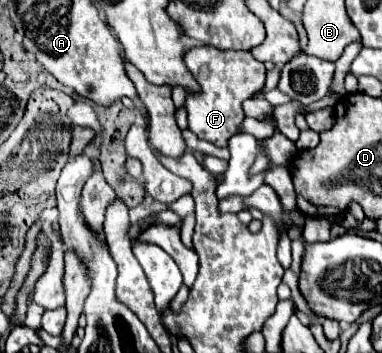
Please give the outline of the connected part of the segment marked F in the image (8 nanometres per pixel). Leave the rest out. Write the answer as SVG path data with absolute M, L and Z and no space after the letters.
M193 47L185 53L185 65L193 73L201 91L187 95L189 129L217 147L227 147L229 139L241 133L245 113L241 103L265 85L265 65L249 51L223 51L217 47Z

